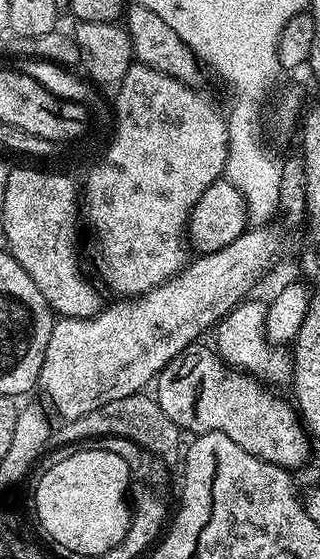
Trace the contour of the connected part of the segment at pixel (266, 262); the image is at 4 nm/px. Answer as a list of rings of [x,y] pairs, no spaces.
[[[267,225],[252,226],[250,229],[244,231],[241,237],[237,237],[237,241],[233,241],[233,245],[225,245],[225,249],[208,251],[195,257],[199,259],[192,258],[178,275],[173,276],[172,279],[166,279],[160,287],[153,288],[152,291],[147,292],[145,295],[132,298],[130,302],[115,301],[119,303],[113,304],[112,307],[110,304],[106,309],[100,311],[99,314],[94,315],[92,319],[56,318],[53,325],[53,333],[49,333],[49,345],[45,345],[45,361],[41,365],[38,385],[38,390],[40,392],[44,391],[47,394],[48,401],[51,402],[52,408],[50,407],[50,410],[52,412],[55,410],[60,415],[58,418],[66,421],[76,419],[77,417],[85,417],[85,413],[93,413],[93,409],[101,409],[101,405],[109,405],[109,401],[117,401],[117,397],[129,397],[130,395],[140,394],[146,388],[143,386],[147,382],[148,386],[158,376],[159,372],[169,365],[169,361],[173,361],[173,357],[177,357],[177,353],[185,350],[190,343],[200,342],[207,330],[210,332],[218,324],[220,319],[224,319],[236,305],[242,303],[244,299],[248,298],[254,292],[251,290],[258,285],[259,278],[274,265],[275,258],[279,255],[279,235],[275,231],[270,231],[271,229]]]

